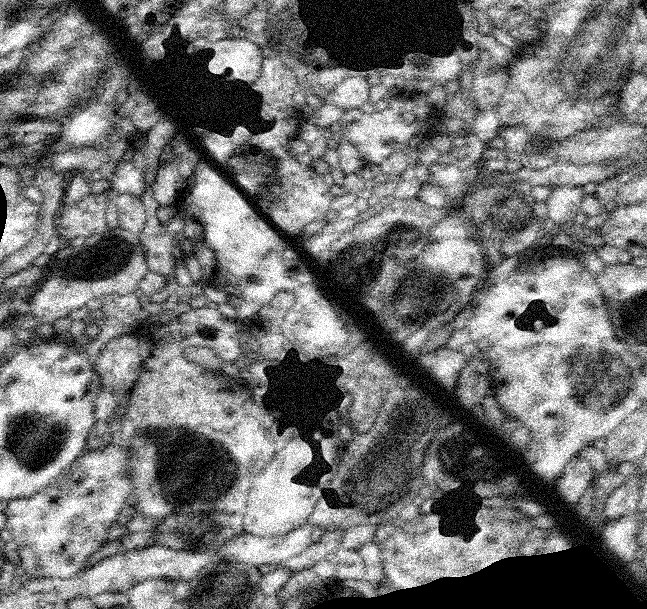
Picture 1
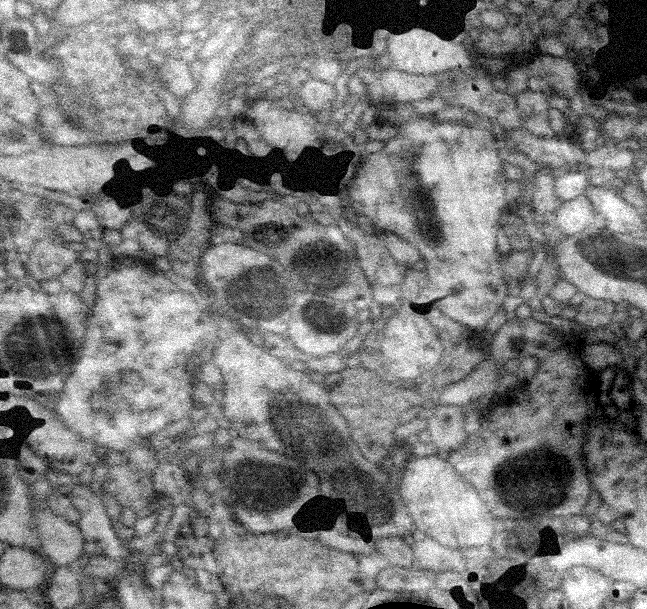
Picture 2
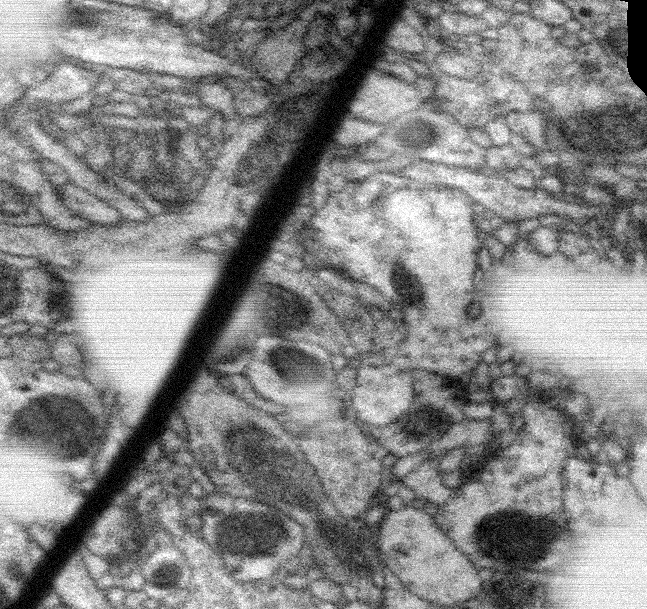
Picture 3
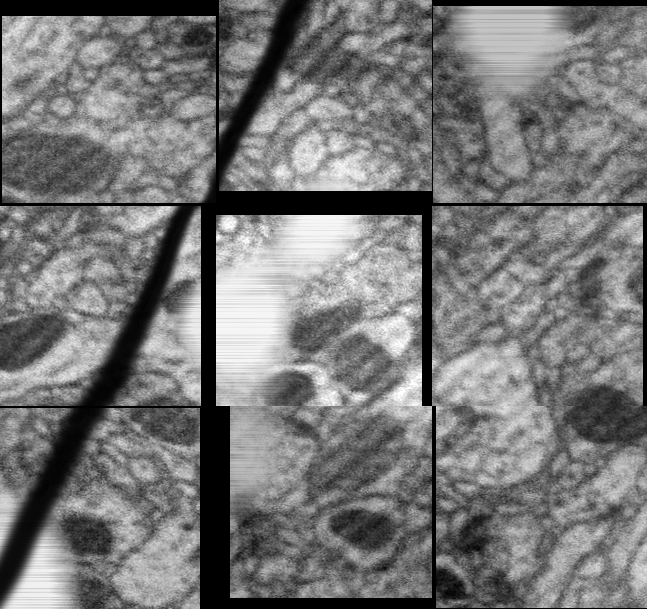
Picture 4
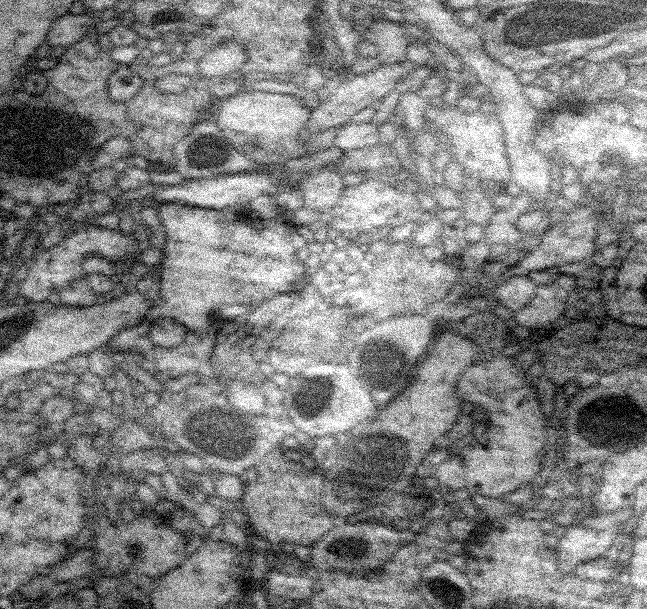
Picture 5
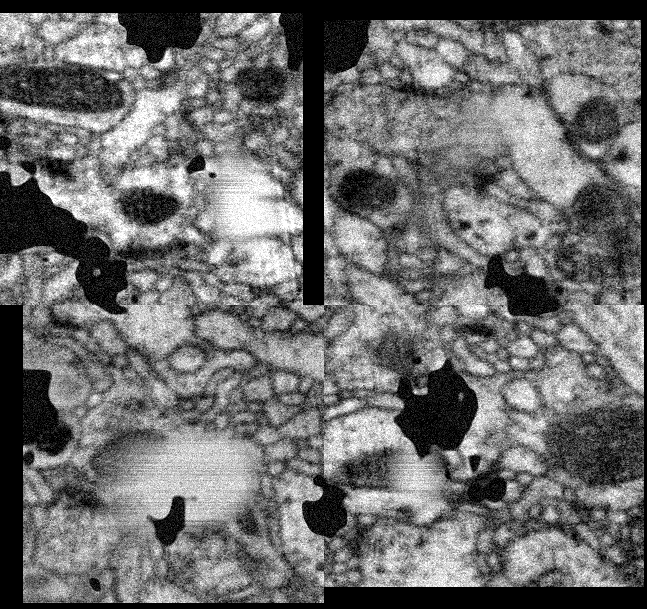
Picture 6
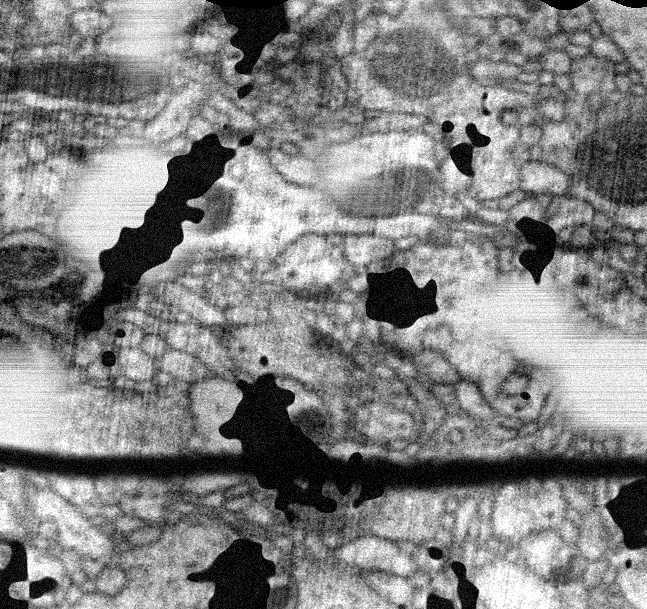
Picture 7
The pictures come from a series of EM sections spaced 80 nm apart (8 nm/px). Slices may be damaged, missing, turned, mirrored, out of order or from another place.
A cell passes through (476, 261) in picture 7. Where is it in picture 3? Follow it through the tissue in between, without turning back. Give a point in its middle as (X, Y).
(420, 251)

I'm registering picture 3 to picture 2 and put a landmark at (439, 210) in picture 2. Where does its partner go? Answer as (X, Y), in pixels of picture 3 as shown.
(412, 256)

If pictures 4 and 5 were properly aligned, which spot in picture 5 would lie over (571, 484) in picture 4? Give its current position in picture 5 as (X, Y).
(574, 489)

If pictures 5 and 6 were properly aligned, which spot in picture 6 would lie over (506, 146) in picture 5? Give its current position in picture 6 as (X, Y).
(119, 204)

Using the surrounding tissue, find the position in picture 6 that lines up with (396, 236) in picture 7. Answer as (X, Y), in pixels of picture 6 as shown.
(369, 516)

